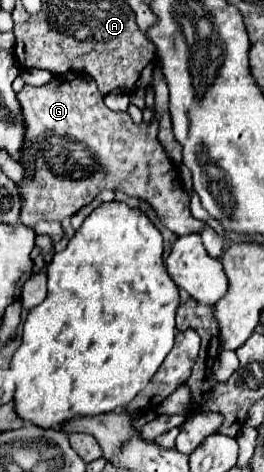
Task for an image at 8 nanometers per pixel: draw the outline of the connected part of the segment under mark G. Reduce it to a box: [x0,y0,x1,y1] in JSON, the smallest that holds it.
[17,65,201,236]

